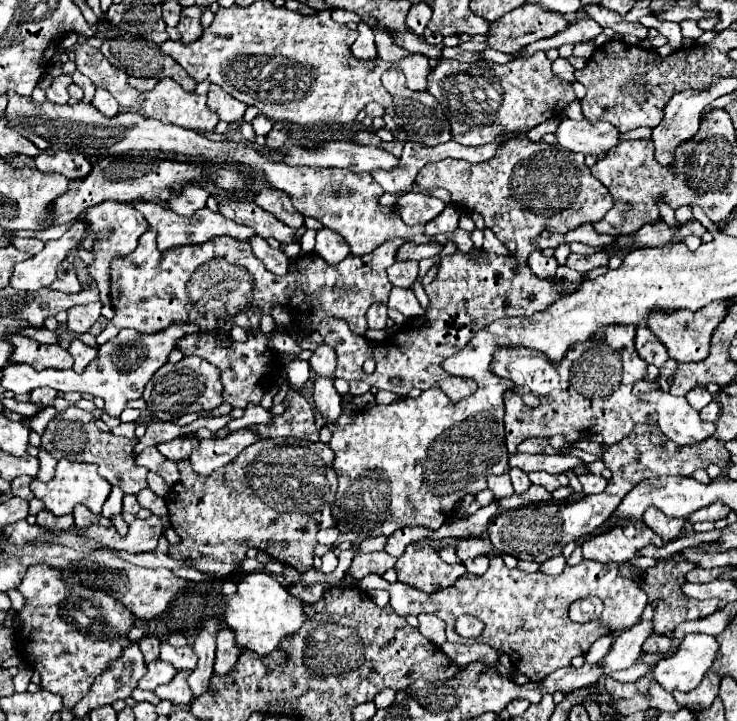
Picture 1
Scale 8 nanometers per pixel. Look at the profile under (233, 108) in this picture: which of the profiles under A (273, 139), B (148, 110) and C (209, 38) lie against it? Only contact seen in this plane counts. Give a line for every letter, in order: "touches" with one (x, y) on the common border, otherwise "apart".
A: apart
B: touches (212, 110)
C: touches (230, 94)

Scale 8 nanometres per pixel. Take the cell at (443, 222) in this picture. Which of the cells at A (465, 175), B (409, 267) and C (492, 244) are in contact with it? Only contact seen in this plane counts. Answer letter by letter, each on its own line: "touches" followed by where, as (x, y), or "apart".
A: touches (456, 205)
B: apart
C: apart

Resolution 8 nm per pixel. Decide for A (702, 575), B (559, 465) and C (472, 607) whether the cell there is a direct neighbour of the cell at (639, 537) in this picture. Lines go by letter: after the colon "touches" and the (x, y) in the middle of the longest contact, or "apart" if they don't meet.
A: apart
B: apart
C: touches (601, 562)

